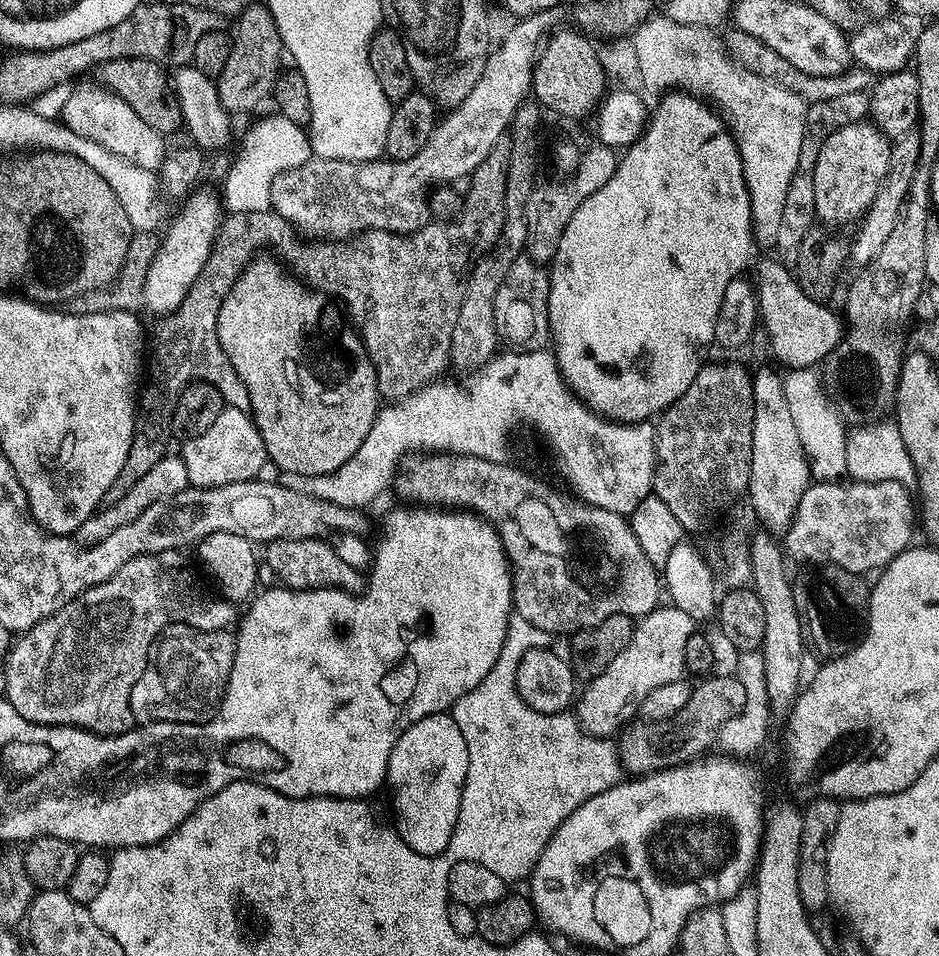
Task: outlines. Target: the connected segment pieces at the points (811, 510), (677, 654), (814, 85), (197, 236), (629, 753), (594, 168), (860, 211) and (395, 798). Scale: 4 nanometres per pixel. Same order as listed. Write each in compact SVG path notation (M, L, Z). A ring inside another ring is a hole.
M865 480L812 482L809 483L798 502L798 510L794 514L792 524L788 527L787 532L783 533L782 544L791 559L793 556L796 560L808 560L804 562L812 566L833 564L842 566L842 570L850 570L857 574L872 571L875 573L877 570L883 570L899 552L903 552L913 543L912 527L915 529L917 524L918 508L914 503L913 493L903 484L893 480L886 482L865 482Z
M658 606L649 616L639 617L626 650L622 650L602 674L583 685L574 704L580 727L591 736L615 737L639 713L650 690L685 675L686 642L697 630L697 621L692 620L690 614L682 614L682 610L671 606Z
M734 28L731 29L729 36L726 36L726 47L733 56L733 59L739 61L742 66L746 66L754 74L782 86L786 90L794 90L808 104L822 102L826 98L835 98L842 94L858 94L859 92L868 92L874 83L874 76L867 69L853 66L837 76L815 76L814 74L802 74L782 54L777 54L766 46L766 42L758 42L758 38L750 38L750 34L745 31Z
M196 190L187 197L180 213L172 220L168 228L168 237L165 235L160 242L160 249L150 264L150 271L146 274L146 294L144 308L147 311L167 314L175 311L186 298L187 291L194 285L198 274L210 258L212 247L215 244L216 232L220 229L222 219L222 200L212 192Z
M731 675L701 679L690 694L690 700L682 710L665 720L641 719L640 724L632 722L619 733L618 751L620 762L625 773L633 777L647 776L649 772L661 772L679 764L697 759L707 753L708 748L717 743L722 726L730 722L730 718L738 718L742 714L742 706L746 706L746 686Z
M593 143L593 148L584 148L580 154L578 166L567 177L565 184L537 183L528 201L524 204L524 217L528 223L528 243L531 259L537 264L547 265L554 258L558 250L558 242L562 242L562 230L566 230L566 222L574 218L574 210L590 198L597 190L602 190L610 178L614 178L614 170L618 163L618 152L615 147L608 147L602 143Z
M871 122L842 126L826 138L818 150L818 162L814 162L814 206L821 225L855 225L864 216L886 176L891 150L889 137Z
M448 712L430 714L414 722L414 726L407 728L398 738L398 742L394 742L386 784L389 789L392 787L392 808L396 811L394 827L404 847L423 856L437 856L446 850L456 825L460 823L460 799L466 782L467 769L466 738L462 738L458 722L454 722L454 718Z

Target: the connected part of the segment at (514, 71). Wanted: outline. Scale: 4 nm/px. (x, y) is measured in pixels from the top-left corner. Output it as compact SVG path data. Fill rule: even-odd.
M552 9L550 11L540 11L536 15L525 16L518 21L506 34L502 42L489 53L486 66L483 67L482 78L478 78L478 82L474 82L474 90L470 90L470 94L466 94L466 98L460 104L459 108L453 108L447 113L448 116L437 123L436 128L430 134L430 138L426 142L426 146L422 146L422 150L418 150L418 154L413 160L389 160L387 158L381 158L378 160L338 160L335 158L327 158L328 160L319 160L319 158L313 158L306 162L305 165L299 166L298 169L288 170L285 173L278 174L273 178L273 190L272 190L272 204L271 209L276 211L286 218L293 226L293 229L297 233L305 232L308 236L322 236L318 238L327 238L330 240L346 240L361 232L368 231L369 228L385 228L388 232L395 232L397 234L412 234L417 230L424 227L425 224L431 221L432 215L428 206L428 197L430 195L429 185L439 186L442 184L452 184L453 182L463 181L471 172L479 166L482 162L482 158L486 158L486 154L490 154L490 150L494 150L494 146L500 141L505 139L506 133L509 131L512 119L516 116L517 110L525 103L524 99L529 99L532 91L532 74L533 66L536 64L536 57L541 49L541 46L545 43L546 35L549 35L558 25L559 11ZM423 176L429 180L429 185L424 185Z

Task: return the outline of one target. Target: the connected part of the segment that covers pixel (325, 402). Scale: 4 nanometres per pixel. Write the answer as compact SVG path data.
M265 254L257 255L249 262L244 273L238 278L233 289L226 295L218 311L217 330L218 342L222 342L222 350L226 350L226 358L230 358L230 366L246 382L246 390L250 394L252 402L251 417L256 424L258 434L262 434L262 442L268 451L269 461L280 467L281 473L293 472L303 476L317 476L318 474L330 474L336 472L338 466L350 462L354 454L358 454L358 446L366 442L366 434L370 434L370 426L374 426L374 418L382 404L380 387L376 384L376 367L372 365L372 359L368 356L368 351L364 349L364 342L360 339L359 332L350 323L345 309L341 307L335 299L324 295L315 287L307 283L295 280L292 276L284 273L284 268L276 260L271 260Z

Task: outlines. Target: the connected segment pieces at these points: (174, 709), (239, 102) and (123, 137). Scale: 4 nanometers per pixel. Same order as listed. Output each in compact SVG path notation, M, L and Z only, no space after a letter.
M169 624L159 636L148 657L146 670L142 670L142 678L134 682L134 690L130 694L133 721L140 724L154 722L178 722L179 724L202 724L211 720L220 707L220 699L230 678L230 670L234 666L236 638L231 631L205 632L203 628L189 628L186 624Z
M263 2L249 3L239 16L235 17L236 29L231 29L232 49L222 74L215 77L216 93L222 106L229 114L252 112L272 95L276 77L282 71L280 59L285 59L286 49L278 34L276 20Z
M95 82L84 84L81 88L73 87L62 119L70 130L74 130L74 134L82 134L82 138L90 138L90 142L98 142L98 146L106 146L106 150L134 162L134 166L156 172L164 160L166 145L162 133L142 122L142 118L138 118L138 114L134 114L134 110L130 110L122 98Z

